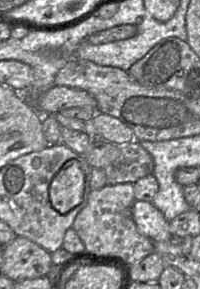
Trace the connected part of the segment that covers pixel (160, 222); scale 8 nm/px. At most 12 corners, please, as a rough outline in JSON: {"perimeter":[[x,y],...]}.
{"perimeter":[[135,200],[138,231],[153,242],[172,239],[169,222],[152,203]]}

